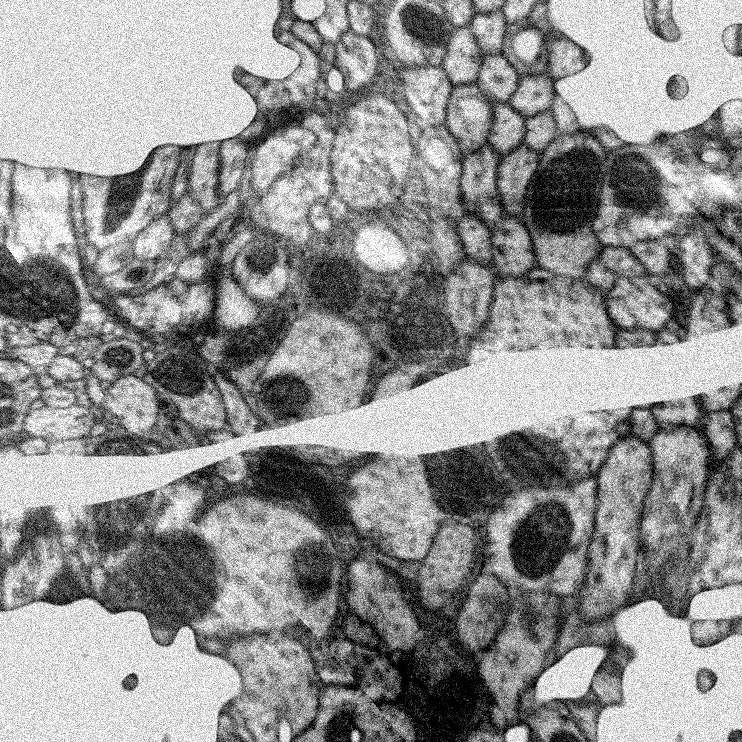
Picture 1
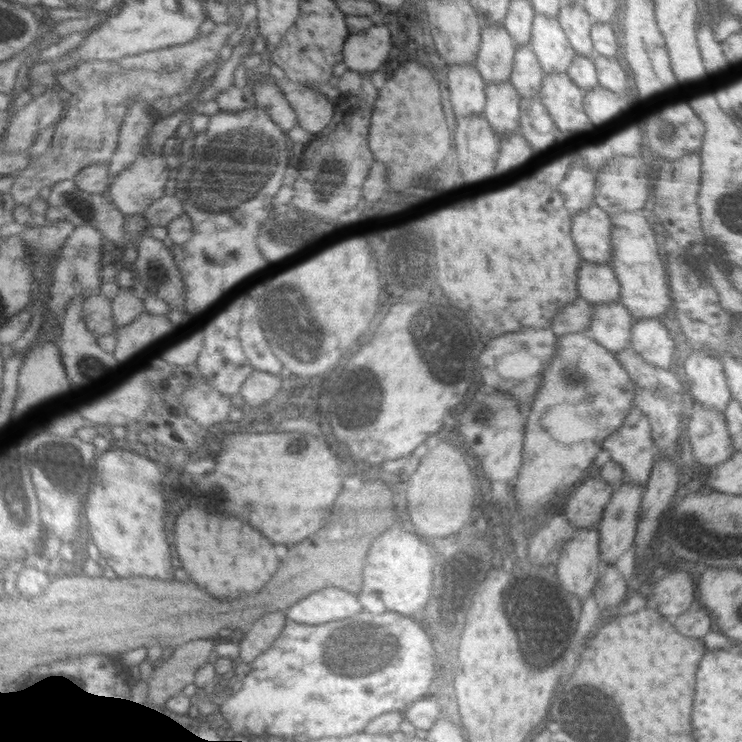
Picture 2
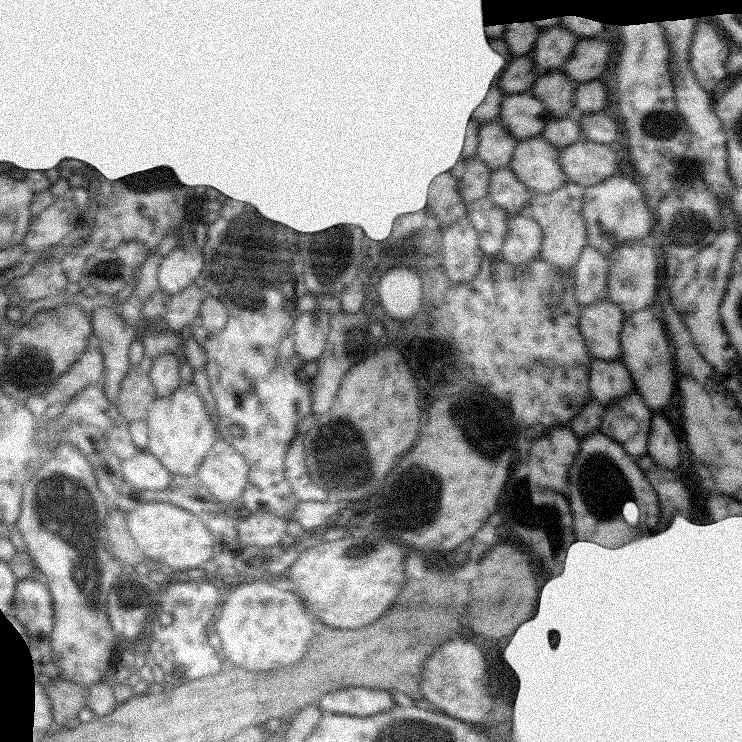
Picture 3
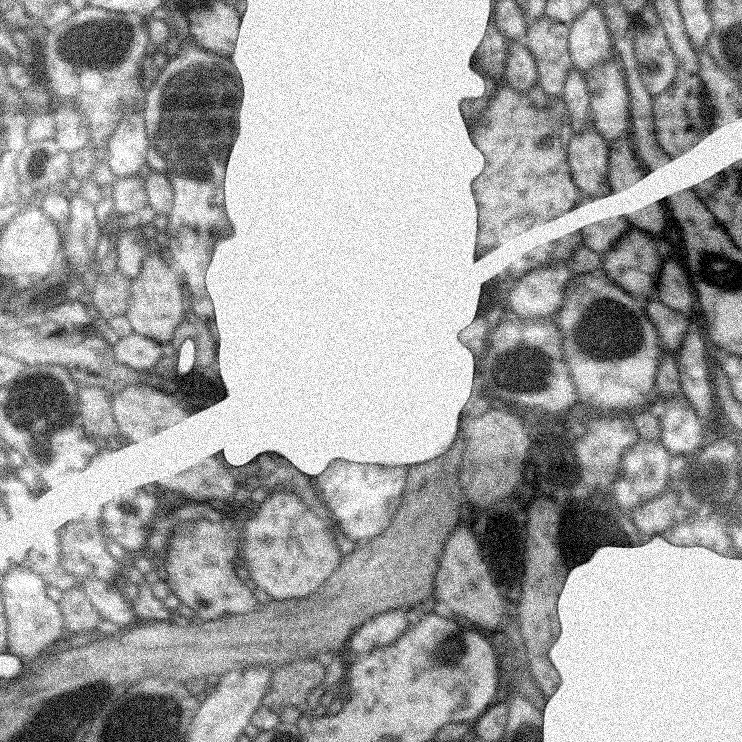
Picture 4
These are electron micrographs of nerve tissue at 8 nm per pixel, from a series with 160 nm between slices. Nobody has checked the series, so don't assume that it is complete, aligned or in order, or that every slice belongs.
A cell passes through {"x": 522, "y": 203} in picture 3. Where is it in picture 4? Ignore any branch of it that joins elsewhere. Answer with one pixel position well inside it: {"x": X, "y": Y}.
{"x": 511, "y": 22}

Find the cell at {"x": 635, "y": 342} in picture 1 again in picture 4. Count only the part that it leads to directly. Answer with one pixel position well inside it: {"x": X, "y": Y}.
{"x": 601, "y": 229}

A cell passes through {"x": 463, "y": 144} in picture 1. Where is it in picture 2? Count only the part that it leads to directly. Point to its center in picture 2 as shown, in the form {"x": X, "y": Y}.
{"x": 494, "y": 60}

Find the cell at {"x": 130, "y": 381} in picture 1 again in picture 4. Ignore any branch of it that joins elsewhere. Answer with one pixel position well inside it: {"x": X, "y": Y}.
{"x": 156, "y": 302}

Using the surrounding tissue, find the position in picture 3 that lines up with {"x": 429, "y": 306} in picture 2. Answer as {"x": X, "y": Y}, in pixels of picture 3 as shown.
{"x": 465, "y": 405}

